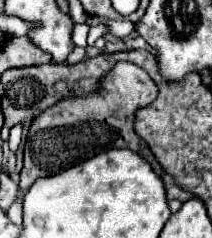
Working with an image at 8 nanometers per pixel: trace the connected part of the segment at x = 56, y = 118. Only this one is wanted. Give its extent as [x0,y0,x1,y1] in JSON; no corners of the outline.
[19,63,195,201]

